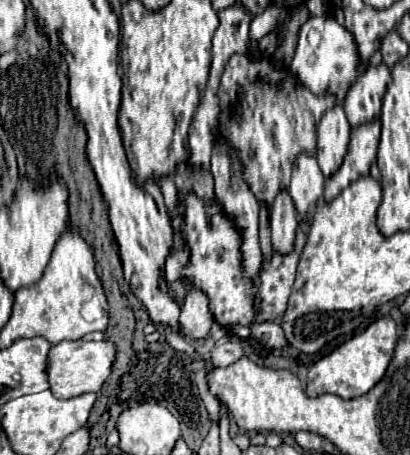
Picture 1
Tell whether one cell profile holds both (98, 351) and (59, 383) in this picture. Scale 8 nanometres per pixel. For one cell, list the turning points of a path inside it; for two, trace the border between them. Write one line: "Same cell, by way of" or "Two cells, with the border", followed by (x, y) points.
Same cell, by way of (87, 362)

